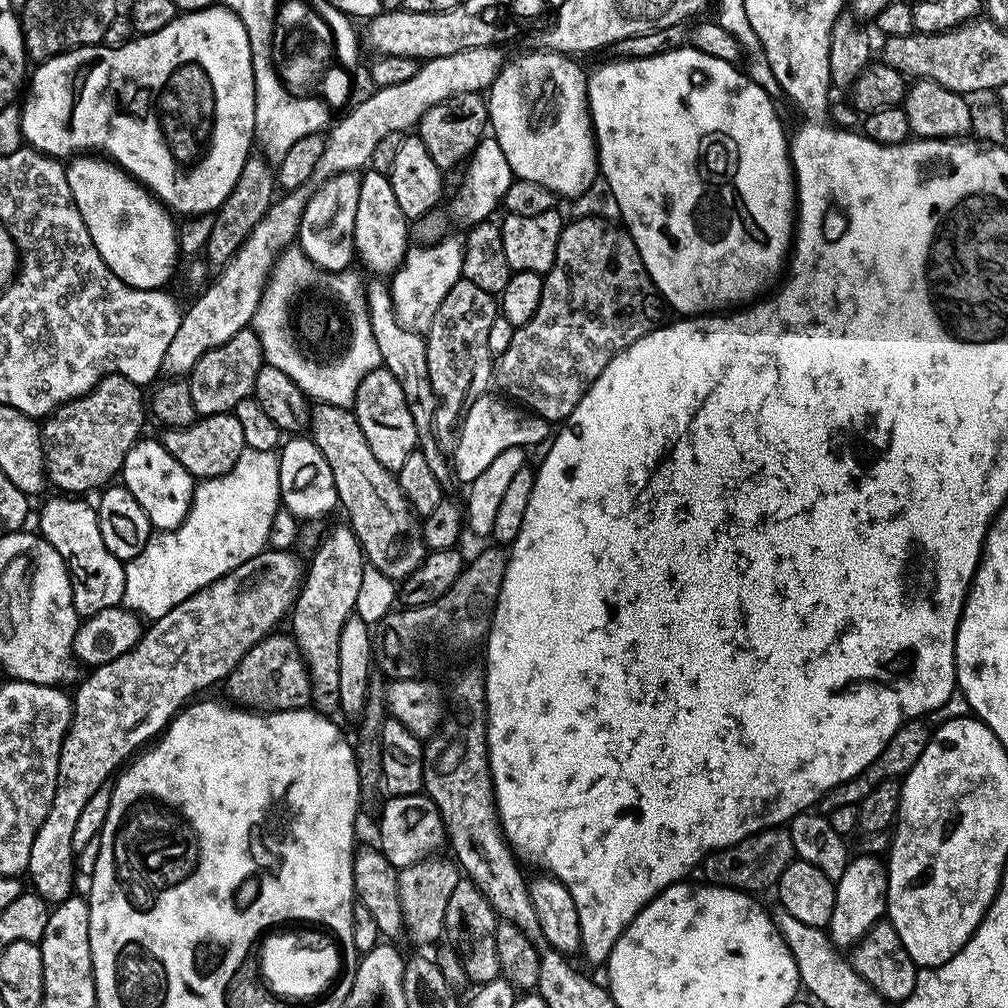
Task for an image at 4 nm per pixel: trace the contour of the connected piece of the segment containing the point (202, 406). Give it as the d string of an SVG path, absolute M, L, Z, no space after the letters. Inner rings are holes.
M251 330L234 334L234 338L222 342L222 346L211 348L206 354L202 354L202 358L198 358L186 380L190 398L194 398L197 417L232 412L238 406L238 402L249 399L261 363L260 341Z

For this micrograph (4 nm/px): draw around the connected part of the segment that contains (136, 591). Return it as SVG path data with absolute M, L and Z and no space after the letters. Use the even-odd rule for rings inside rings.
M244 447L232 469L236 474L227 472L211 480L200 480L192 494L192 508L188 511L188 517L177 528L160 530L149 536L142 554L124 564L123 607L141 614L149 621L156 620L198 590L236 569L230 566L229 570L224 562L216 562L218 554L222 552L224 522L230 514L234 514L234 486L266 482L266 472L280 472L280 461L276 452Z

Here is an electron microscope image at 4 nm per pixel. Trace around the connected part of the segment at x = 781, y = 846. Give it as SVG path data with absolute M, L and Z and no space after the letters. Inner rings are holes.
M787 827L763 828L761 832L750 834L705 856L702 861L703 879L710 884L719 884L722 888L736 888L740 892L761 894L760 892L767 888L775 889L779 885L786 866L792 864L795 856L794 842Z

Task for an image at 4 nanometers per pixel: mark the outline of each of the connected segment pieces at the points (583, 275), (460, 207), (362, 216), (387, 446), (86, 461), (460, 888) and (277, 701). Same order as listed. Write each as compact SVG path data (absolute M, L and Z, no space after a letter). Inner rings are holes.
M584 216L581 220L569 219L565 223L558 238L554 266L543 273L542 302L538 302L534 318L515 329L510 346L506 346L501 356L495 357L494 380L497 385L500 383L499 391L505 397L513 396L508 398L543 420L567 420L588 387L619 352L665 323L664 297L650 278L632 235L627 228L616 224L600 216Z
M488 134L481 139L480 145L471 154L463 169L464 181L460 184L460 189L452 196L452 201L448 204L448 216L441 210L433 210L425 216L420 217L414 224L414 236L421 245L429 246L443 241L448 232L448 220L456 228L467 230L473 224L480 224L483 220L489 219L492 211L501 207L502 201L509 186L514 179L510 162L506 162L506 154L502 154L502 146L498 146L496 137Z
M365 171L360 178L358 194L358 218L354 218L354 252L372 274L391 274L404 262L404 253L410 247L410 224L398 210L398 198L394 198L394 186L383 172Z
M383 366L366 374L356 391L354 411L358 426L362 426L362 434L366 434L366 442L370 442L374 458L378 458L378 462L382 462L382 466L393 474L402 470L406 458L410 458L410 454L417 451L418 441L414 418L410 418L410 406L406 406L406 394L402 394L398 378L394 378L394 374L390 374L390 370Z
M104 376L92 391L76 400L60 405L43 421L42 439L44 441L44 463L46 476L61 488L64 494L84 494L91 488L100 490L109 483L112 475L119 473L124 466L126 454L141 439L140 427L146 416L146 400L140 397L141 385L130 382L125 376Z
M461 878L454 886L454 894L450 894L450 902L446 902L443 939L456 953L462 966L464 976L476 984L492 984L500 976L500 963L496 950L496 926L498 917L488 905L479 886L467 878Z
M269 634L263 640L259 640L255 646L236 664L236 669L230 673L226 681L228 696L233 700L233 705L244 710L255 710L260 714L270 712L290 712L300 710L309 703L308 670L304 666L304 660L300 657L300 651L296 641L291 635L276 636Z

